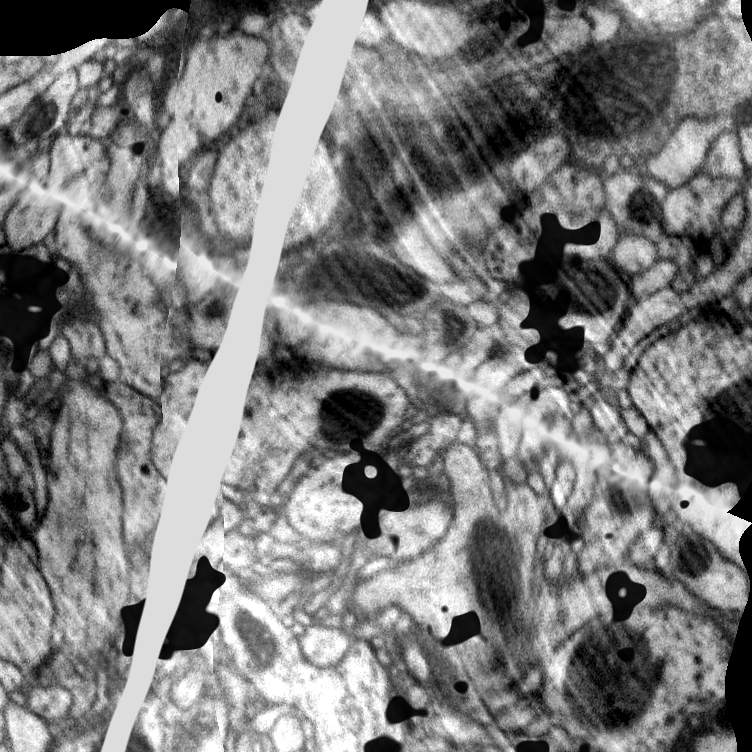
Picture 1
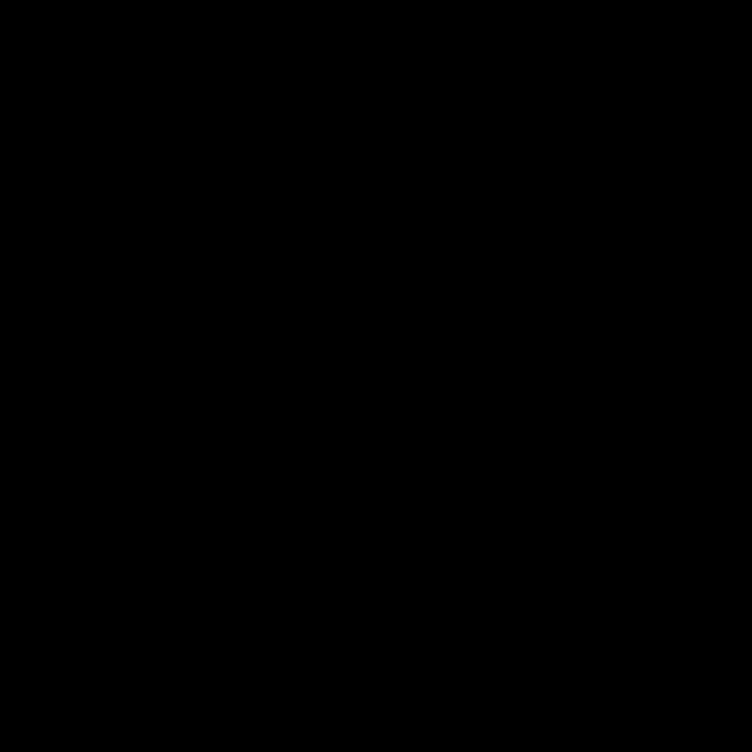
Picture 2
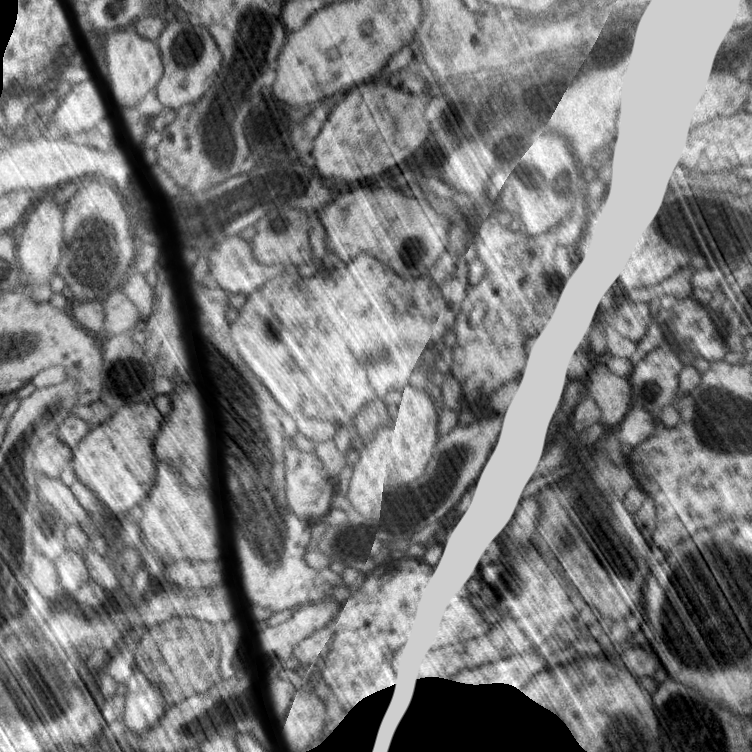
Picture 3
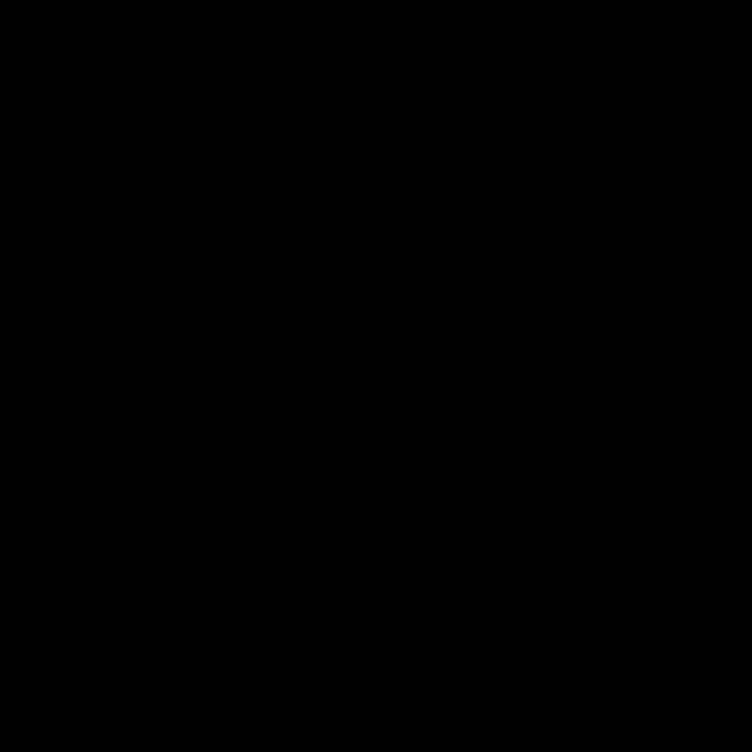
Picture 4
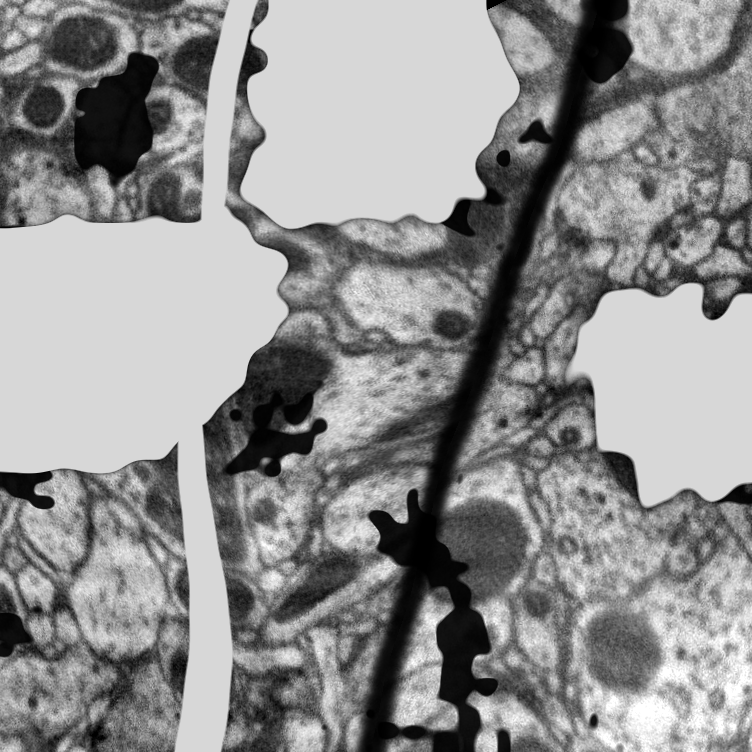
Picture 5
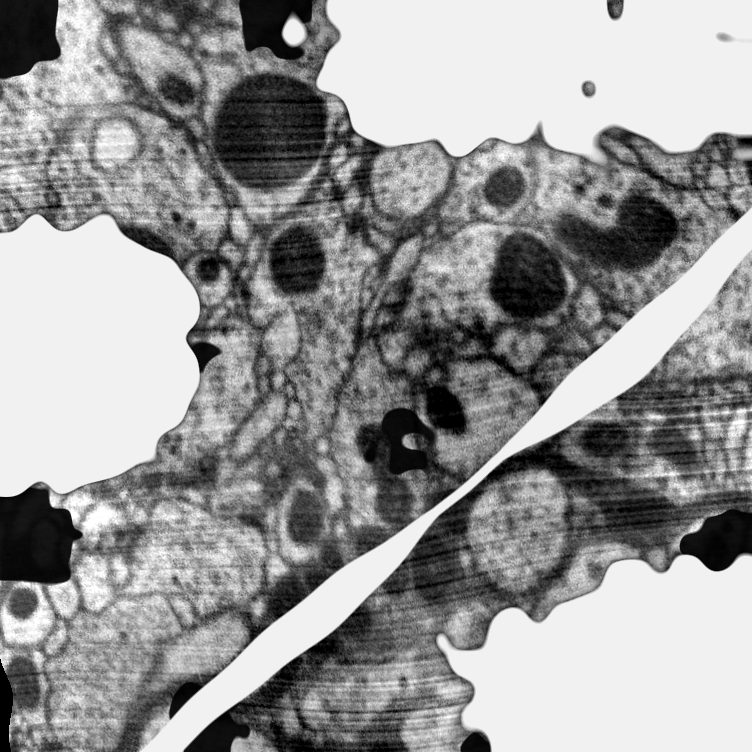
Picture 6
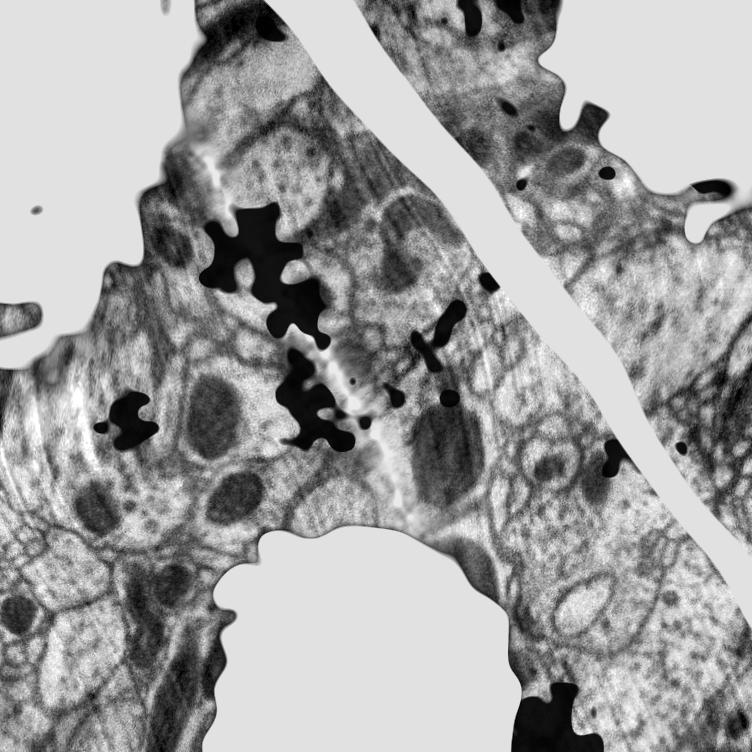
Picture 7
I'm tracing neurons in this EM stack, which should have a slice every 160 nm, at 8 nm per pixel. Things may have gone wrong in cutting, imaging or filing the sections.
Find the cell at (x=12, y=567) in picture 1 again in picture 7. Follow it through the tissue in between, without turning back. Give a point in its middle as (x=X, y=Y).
(x=68, y=577)

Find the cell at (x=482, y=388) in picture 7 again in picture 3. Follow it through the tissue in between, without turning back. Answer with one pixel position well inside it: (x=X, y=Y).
(x=632, y=320)

